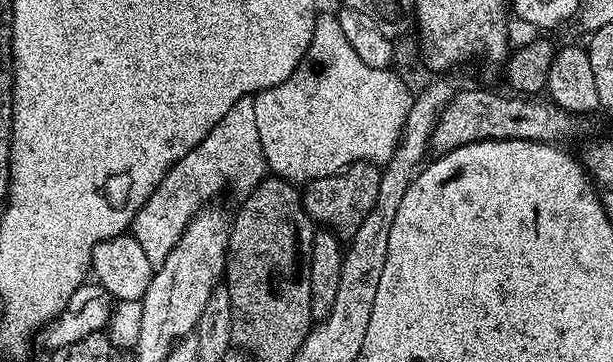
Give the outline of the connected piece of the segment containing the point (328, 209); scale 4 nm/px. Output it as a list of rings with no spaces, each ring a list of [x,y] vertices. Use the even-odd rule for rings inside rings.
[[[354,163],[333,175],[311,180],[303,188],[302,198],[313,224],[335,231],[341,237],[355,235],[362,221],[366,221],[370,209],[374,209],[374,201],[378,201],[380,173],[381,168],[375,163]]]

